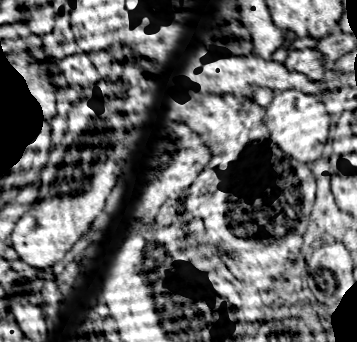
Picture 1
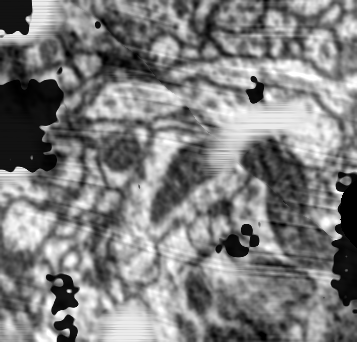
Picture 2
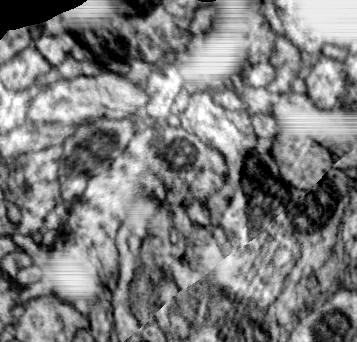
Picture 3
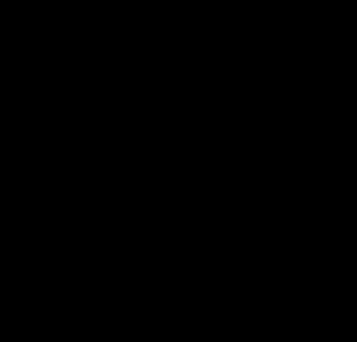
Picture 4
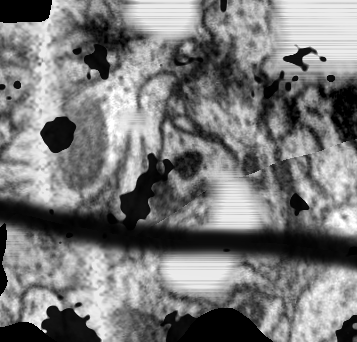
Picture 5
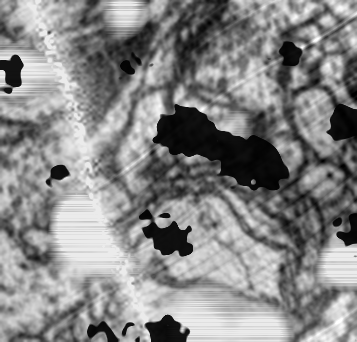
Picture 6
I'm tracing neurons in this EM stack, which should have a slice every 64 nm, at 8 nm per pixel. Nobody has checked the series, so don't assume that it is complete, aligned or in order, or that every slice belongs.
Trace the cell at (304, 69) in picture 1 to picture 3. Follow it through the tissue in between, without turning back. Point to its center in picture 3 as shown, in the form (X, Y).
(327, 84)

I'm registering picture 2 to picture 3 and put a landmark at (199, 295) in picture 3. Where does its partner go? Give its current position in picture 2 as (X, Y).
(195, 329)

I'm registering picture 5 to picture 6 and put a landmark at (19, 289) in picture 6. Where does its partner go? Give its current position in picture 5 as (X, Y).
(35, 247)

